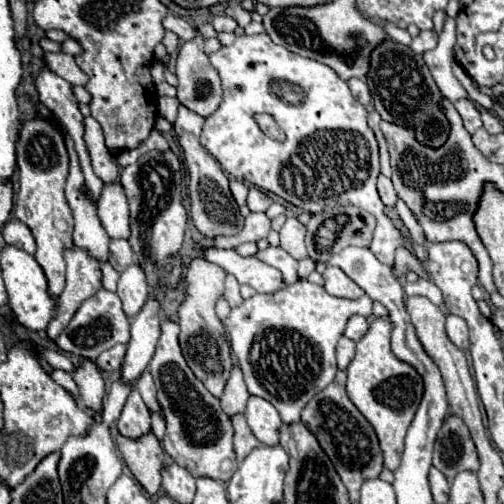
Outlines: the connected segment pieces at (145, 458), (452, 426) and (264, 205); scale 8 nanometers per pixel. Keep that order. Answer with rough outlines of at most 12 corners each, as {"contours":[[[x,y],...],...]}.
{"contours":[[[153,432],[117,436],[127,468],[149,494],[161,488],[165,454]],[[459,416],[435,442],[433,466],[449,482],[479,470],[475,444]],[[249,188],[247,206],[251,212],[265,212],[271,200],[263,190]]]}

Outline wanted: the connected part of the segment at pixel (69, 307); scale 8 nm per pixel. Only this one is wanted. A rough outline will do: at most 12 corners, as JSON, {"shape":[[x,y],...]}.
{"shape":[[81,248],[65,254],[65,290],[47,336],[57,340],[79,304],[101,288],[99,262]]}

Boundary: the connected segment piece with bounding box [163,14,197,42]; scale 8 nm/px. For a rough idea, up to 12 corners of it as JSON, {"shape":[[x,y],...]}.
{"shape":[[173,16],[163,20],[163,28],[175,32],[183,42],[193,40],[195,26]]}

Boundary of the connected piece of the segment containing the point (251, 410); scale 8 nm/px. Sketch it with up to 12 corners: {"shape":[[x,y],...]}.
{"shape":[[259,396],[245,418],[259,442],[279,444],[279,412]]}

